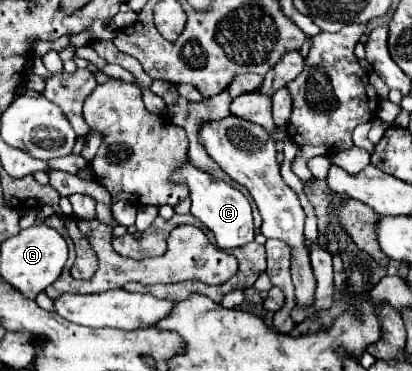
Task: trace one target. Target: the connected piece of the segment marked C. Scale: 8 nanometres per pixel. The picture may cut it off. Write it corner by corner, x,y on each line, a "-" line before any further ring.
189,161
183,167
179,167
177,171
173,171
173,175
169,179
171,179
171,183
183,183
189,189
191,215
215,233
217,247
233,249
233,247
241,247
249,241
254,241
255,226
253,215
251,215
251,205
239,189
233,189
225,181
215,179
213,175
193,167
193,163
189,163

